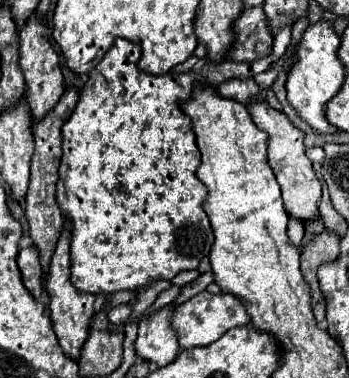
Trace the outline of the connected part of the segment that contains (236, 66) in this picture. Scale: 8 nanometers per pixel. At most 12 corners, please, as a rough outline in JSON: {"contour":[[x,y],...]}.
{"contour":[[116,38],[62,126],[72,282],[136,290],[214,236],[182,102],[258,62],[150,76]]}

